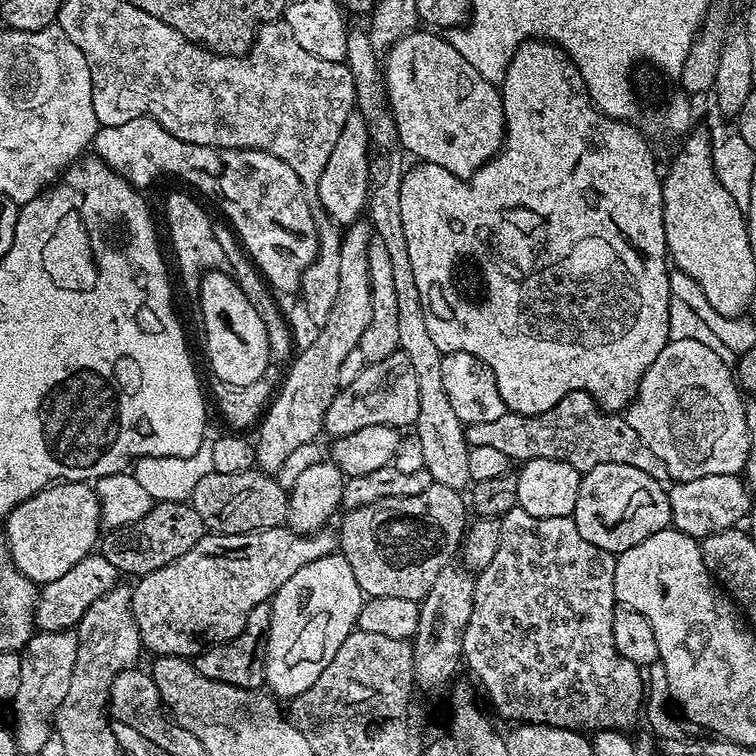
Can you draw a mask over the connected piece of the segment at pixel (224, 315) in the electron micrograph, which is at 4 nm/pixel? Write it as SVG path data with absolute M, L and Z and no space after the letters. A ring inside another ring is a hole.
M208 270L198 281L200 288L200 320L204 323L204 348L208 351L211 375L234 387L250 386L266 374L270 362L270 345L267 341L266 325L258 318L258 313L250 304L246 294L238 286L235 278L224 270Z

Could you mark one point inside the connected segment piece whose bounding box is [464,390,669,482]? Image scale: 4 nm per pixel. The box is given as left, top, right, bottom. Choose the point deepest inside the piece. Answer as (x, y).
(576, 430)

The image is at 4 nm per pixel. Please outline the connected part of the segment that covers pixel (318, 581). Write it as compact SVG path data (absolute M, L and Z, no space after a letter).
M340 552L307 563L284 582L270 601L271 624L264 671L267 689L279 699L291 700L314 686L315 679L326 670L342 642L355 629L363 601L354 570Z

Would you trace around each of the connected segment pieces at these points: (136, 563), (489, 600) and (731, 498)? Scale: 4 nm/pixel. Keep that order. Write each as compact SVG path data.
M162 500L153 503L146 518L138 518L138 522L134 522L129 528L109 531L99 541L98 552L106 558L106 562L110 562L110 566L116 568L117 573L124 575L125 572L131 578L139 578L154 570L162 570L162 566L182 558L182 554L186 554L186 550L190 550L190 546L194 546L194 542L205 535L202 518L198 518L198 510L194 510L191 503Z
M514 507L514 508L512 508L512 509L511 509L511 510L509 510L509 512L508 512L508 513L507 513L507 514L506 514L506 515L505 515L505 516L501 516L501 517L499 517L499 522L500 522L500 529L501 529L501 530L502 530L502 542L498 542L498 551L496 551L496 552L495 552L495 555L494 555L494 558L493 558L493 559L491 559L491 561L490 561L490 564L489 564L489 565L488 565L488 566L486 566L486 567L485 567L485 568L484 568L484 569L482 569L482 570L480 570L480 571L479 571L479 572L478 572L478 575L477 575L477 576L476 576L476 577L475 577L475 581L476 581L476 585L475 585L475 586L474 586L474 610L470 610L470 622L466 622L466 634L465 634L465 635L464 635L464 637L463 637L463 638L462 638L462 650L463 650L463 651L464 651L464 655L463 655L463 657L462 657L462 660L463 660L463 663L464 663L464 664L465 664L465 665L466 665L466 668L469 668L469 670L470 670L470 671L472 671L472 672L473 672L473 674L474 674L474 675L476 675L476 676L477 676L477 678L478 678L478 679L480 679L480 684L481 684L481 685L480 685L480 684L479 684L479 687L480 687L480 688L481 688L481 689L482 689L482 692L483 692L483 688L482 688L482 687L484 687L484 692L485 692L485 694L486 694L486 695L488 695L488 700L489 700L489 702L490 702L490 703L492 703L492 704L493 704L493 706L494 706L494 707L496 707L496 712L497 712L497 713L496 713L496 712L495 712L495 715L496 715L496 716L497 716L497 717L499 717L499 716L498 716L498 715L500 715L500 716L505 716L505 718L506 718L506 719L508 719L508 720L512 720L512 721L511 721L511 722L531 722L531 723L534 723L534 724L553 724L553 726L555 726L555 728L575 728L575 729L577 729L577 730L589 730L589 729L588 729L588 728L592 728L592 729L591 729L591 730L603 730L603 729L605 729L605 728L614 728L614 729L617 729L617 730L628 730L628 729L631 729L631 727L630 727L630 726L631 726L631 724L632 724L632 723L634 723L634 722L635 722L635 720L636 720L636 719L638 719L638 718L639 718L639 716L640 716L640 719L641 719L641 716L642 716L642 709L643 709L643 708L644 708L644 707L645 707L645 704L646 704L646 680L645 680L645 677L644 677L644 676L643 676L643 675L642 675L642 668L641 668L641 665L638 665L638 664L635 664L635 663L634 663L634 662L630 662L630 658L622 658L622 654L618 654L618 646L614 646L614 638L613 638L613 637L612 637L612 631L613 631L613 630L614 630L614 610L615 610L615 609L616 609L616 608L617 608L617 606L618 606L618 605L617 605L617 603L616 603L616 595L615 595L615 594L614 594L614 566L615 566L615 565L616 565L616 556L615 556L615 555L613 555L613 553L611 553L611 552L607 552L607 551L606 551L606 550L602 550L602 549L601 549L601 548L600 548L600 547L598 547L598 546L597 546L597 545L596 545L596 544L595 544L595 543L594 543L594 542L586 542L586 538L582 538L582 534L578 534L578 526L577 526L577 525L576 525L576 523L574 523L574 521L573 521L573 520L572 520L572 518L571 518L571 516L563 516L563 517L562 517L562 518L538 518L538 517L537 517L537 516L535 516L535 515L534 515L534 514L526 514L526 513L525 513L525 512L523 512L523 511L522 511L522 510L521 510L521 509L520 509L520 508L518 508L518 507Z
M710 475L677 481L669 487L671 525L687 536L703 540L716 532L737 527L751 511L751 491L739 475Z

